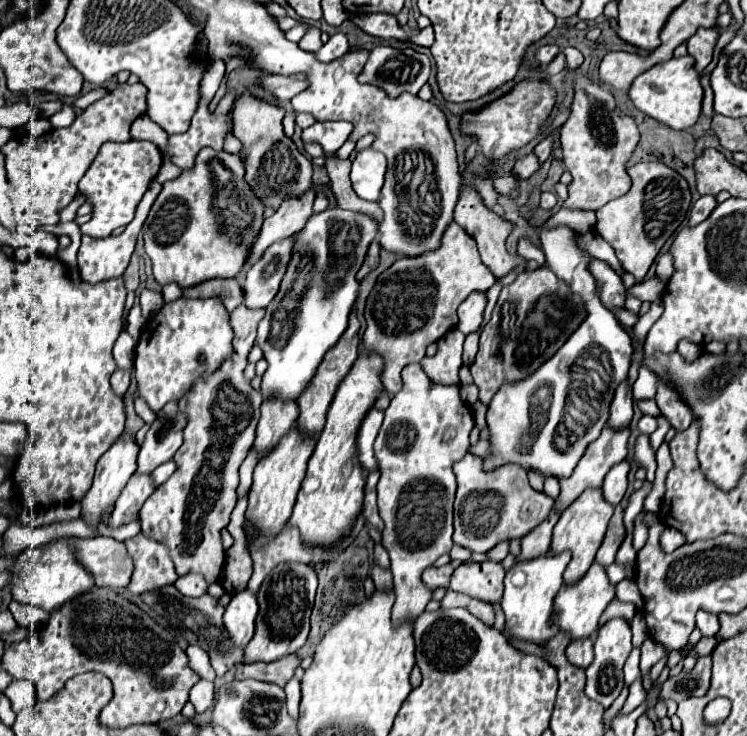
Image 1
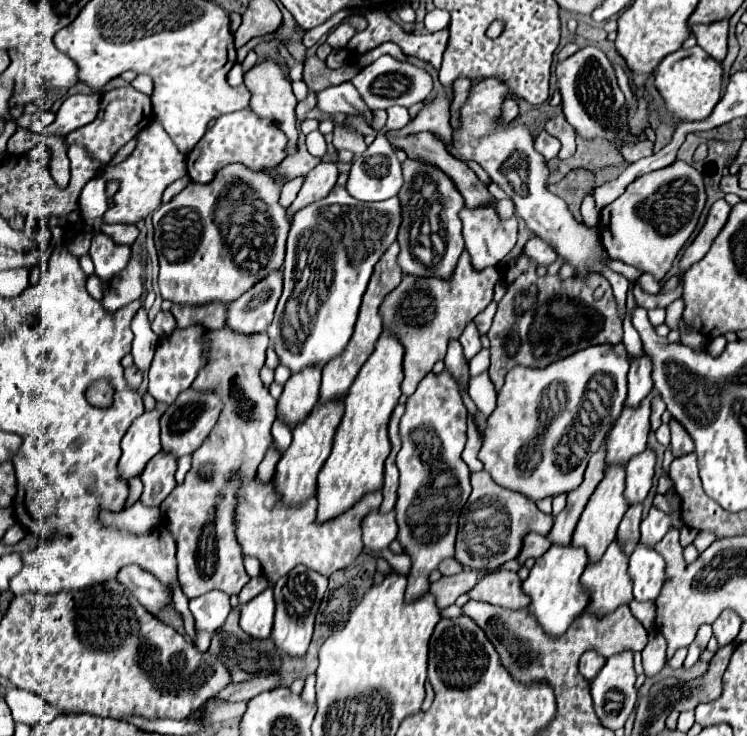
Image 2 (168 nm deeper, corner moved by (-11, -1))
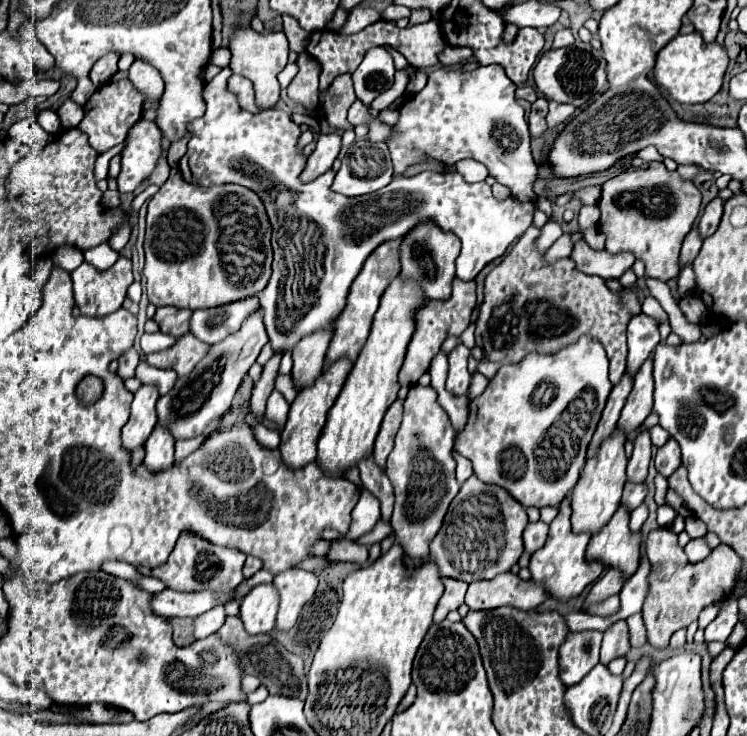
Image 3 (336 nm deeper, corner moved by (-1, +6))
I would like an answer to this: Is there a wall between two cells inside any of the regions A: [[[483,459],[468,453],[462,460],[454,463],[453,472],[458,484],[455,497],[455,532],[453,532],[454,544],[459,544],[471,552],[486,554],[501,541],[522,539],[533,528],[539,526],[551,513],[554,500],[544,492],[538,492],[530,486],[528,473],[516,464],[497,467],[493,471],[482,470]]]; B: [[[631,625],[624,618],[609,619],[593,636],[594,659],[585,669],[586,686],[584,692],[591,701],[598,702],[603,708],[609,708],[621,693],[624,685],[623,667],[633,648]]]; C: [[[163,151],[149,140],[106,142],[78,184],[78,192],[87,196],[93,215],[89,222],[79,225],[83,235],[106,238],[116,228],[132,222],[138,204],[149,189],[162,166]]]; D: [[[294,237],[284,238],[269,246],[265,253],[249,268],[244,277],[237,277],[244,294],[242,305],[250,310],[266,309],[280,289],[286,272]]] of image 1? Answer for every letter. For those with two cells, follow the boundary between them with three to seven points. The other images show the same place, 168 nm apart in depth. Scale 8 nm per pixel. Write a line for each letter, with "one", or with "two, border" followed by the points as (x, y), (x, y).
A: one
B: one
C: one
D: one

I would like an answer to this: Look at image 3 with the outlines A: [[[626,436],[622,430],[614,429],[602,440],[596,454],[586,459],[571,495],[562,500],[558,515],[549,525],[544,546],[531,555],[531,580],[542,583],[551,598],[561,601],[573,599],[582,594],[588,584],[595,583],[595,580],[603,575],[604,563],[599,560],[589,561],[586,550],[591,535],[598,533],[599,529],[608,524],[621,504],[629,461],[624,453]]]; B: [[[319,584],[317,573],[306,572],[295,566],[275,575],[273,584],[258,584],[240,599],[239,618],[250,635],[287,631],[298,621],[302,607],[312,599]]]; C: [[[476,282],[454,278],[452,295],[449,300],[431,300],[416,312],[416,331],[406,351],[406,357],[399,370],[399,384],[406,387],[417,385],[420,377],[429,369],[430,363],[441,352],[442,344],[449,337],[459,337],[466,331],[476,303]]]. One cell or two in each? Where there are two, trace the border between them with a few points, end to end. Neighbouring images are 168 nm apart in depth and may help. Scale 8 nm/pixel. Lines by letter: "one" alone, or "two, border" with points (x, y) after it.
A: two, border (569, 497), (571, 508), (570, 527), (576, 533), (587, 532), (590, 535)
B: two, border (273, 583), (279, 595), (275, 629)
C: one

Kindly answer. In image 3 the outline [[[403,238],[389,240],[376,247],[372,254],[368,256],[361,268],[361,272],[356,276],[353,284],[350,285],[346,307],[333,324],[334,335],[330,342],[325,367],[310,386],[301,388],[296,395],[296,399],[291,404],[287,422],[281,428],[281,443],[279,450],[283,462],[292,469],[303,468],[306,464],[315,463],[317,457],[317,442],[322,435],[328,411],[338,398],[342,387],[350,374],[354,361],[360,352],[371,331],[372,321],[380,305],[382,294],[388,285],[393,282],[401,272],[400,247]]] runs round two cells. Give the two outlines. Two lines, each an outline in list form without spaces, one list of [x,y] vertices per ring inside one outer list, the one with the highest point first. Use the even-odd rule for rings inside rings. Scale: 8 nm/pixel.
[[[403,238],[389,240],[376,247],[363,264],[353,284],[350,285],[346,307],[333,324],[334,335],[326,354],[325,366],[330,366],[336,360],[343,358],[352,361],[358,358],[370,334],[372,321],[380,305],[382,294],[401,272],[400,247],[402,241]]]
[[[347,358],[336,360],[330,366],[324,367],[320,376],[316,378],[312,385],[301,388],[298,391],[296,399],[290,406],[287,422],[285,422],[285,426],[280,430],[281,443],[279,450],[282,455],[281,458],[290,468],[298,469],[303,468],[306,464],[315,463],[317,442],[319,436],[322,435],[322,429],[324,429],[328,411],[330,411],[336,398],[338,398],[353,366],[354,361]]]

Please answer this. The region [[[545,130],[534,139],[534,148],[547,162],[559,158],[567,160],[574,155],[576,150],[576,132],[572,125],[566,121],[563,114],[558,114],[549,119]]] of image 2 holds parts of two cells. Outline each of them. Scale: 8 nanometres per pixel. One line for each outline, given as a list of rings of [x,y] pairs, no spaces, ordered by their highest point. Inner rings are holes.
[[[558,114],[549,119],[545,125],[546,132],[558,139],[561,144],[561,149],[557,158],[559,158],[559,160],[571,158],[576,150],[577,145],[575,144],[575,139],[577,135],[572,125],[566,121],[565,116],[563,114]]]
[[[542,130],[534,139],[534,148],[547,162],[551,162],[551,160],[557,158],[561,144],[558,139],[547,133],[546,130]]]

